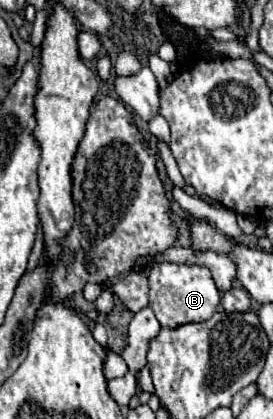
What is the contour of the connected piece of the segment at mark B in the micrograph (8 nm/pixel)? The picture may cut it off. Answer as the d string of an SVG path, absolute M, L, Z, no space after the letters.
M158 263L148 275L150 283L150 309L156 313L156 319L164 329L176 329L186 323L206 321L214 315L220 305L220 293L214 285L208 267L202 265L176 265L176 263Z

